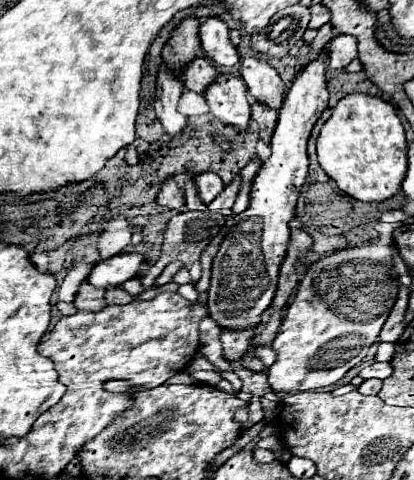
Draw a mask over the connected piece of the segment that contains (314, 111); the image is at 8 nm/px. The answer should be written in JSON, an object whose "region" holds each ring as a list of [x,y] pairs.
{"region":[[[319,54],[307,64],[291,82],[283,106],[279,110],[279,122],[271,138],[273,154],[263,162],[251,184],[249,208],[233,218],[233,226],[225,236],[211,274],[211,288],[207,298],[209,316],[223,330],[255,328],[261,322],[263,310],[271,304],[277,290],[279,266],[287,254],[289,244],[289,220],[295,216],[299,190],[305,184],[309,172],[307,140],[309,134],[327,108],[327,60]]]}

